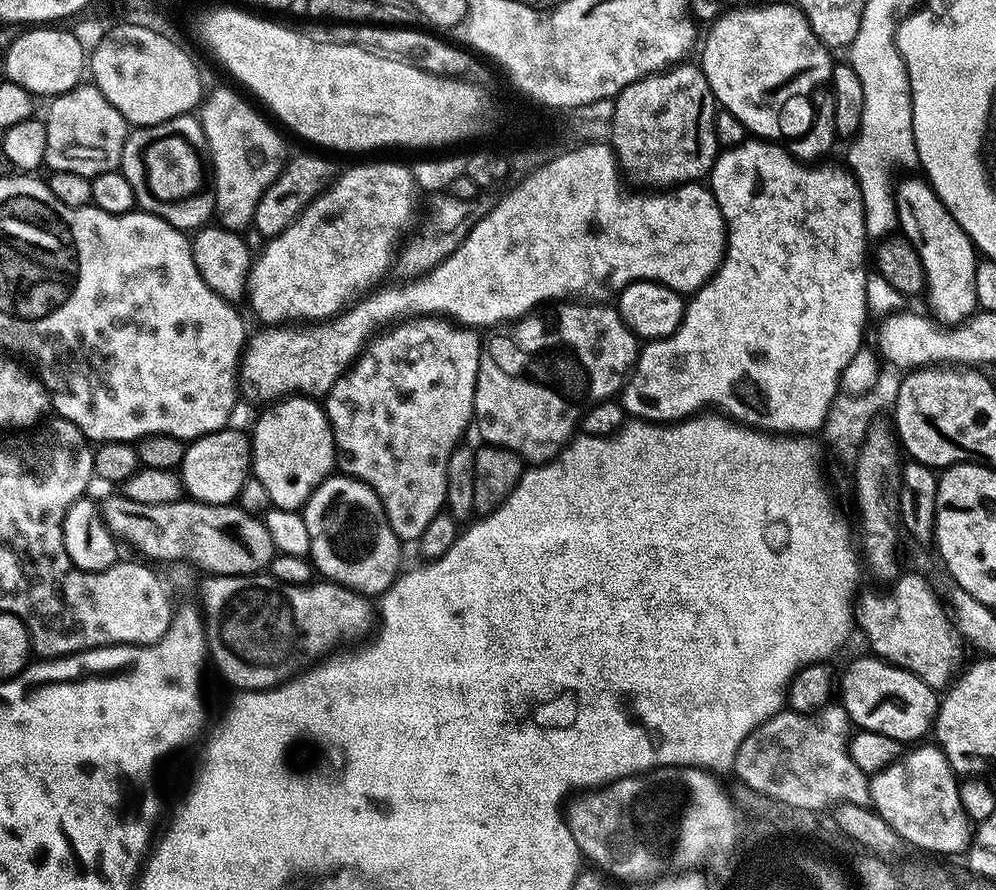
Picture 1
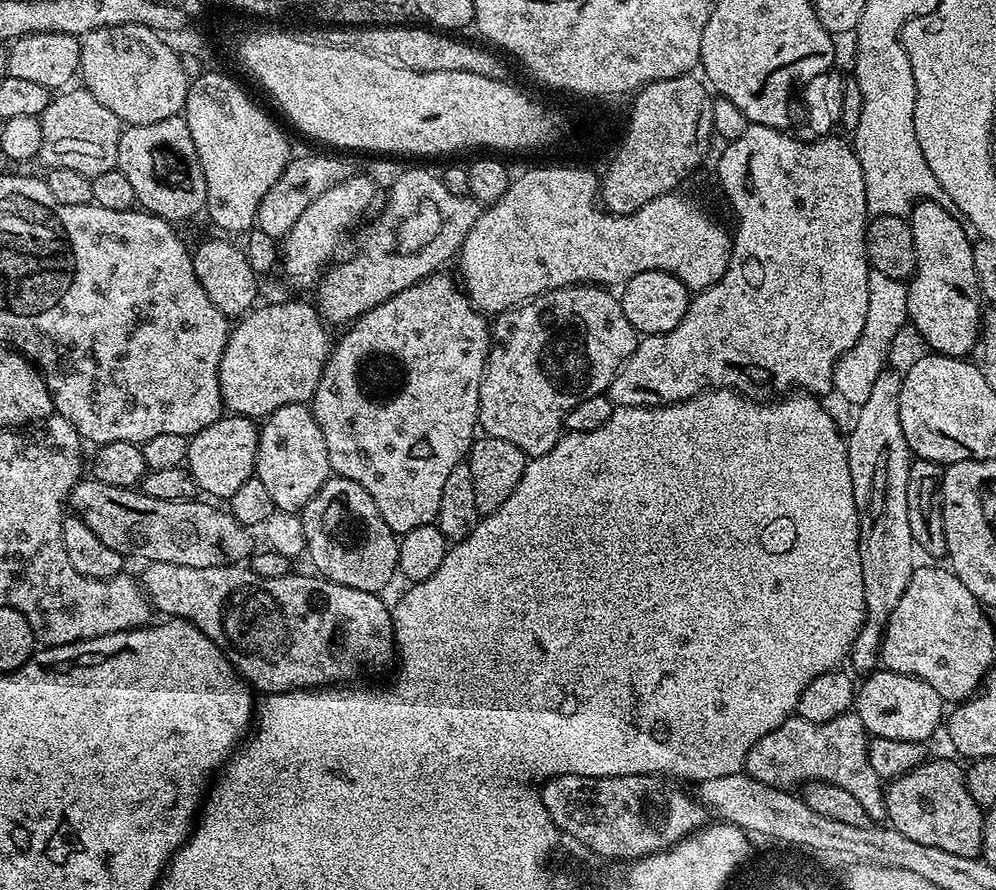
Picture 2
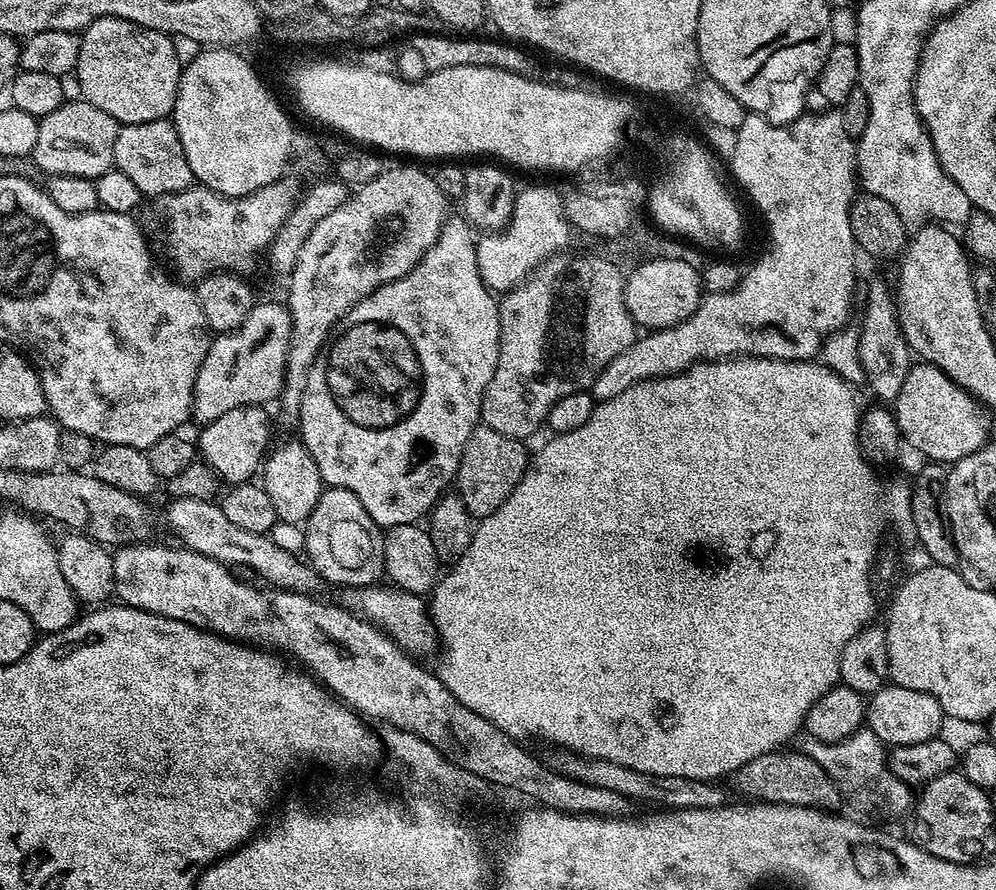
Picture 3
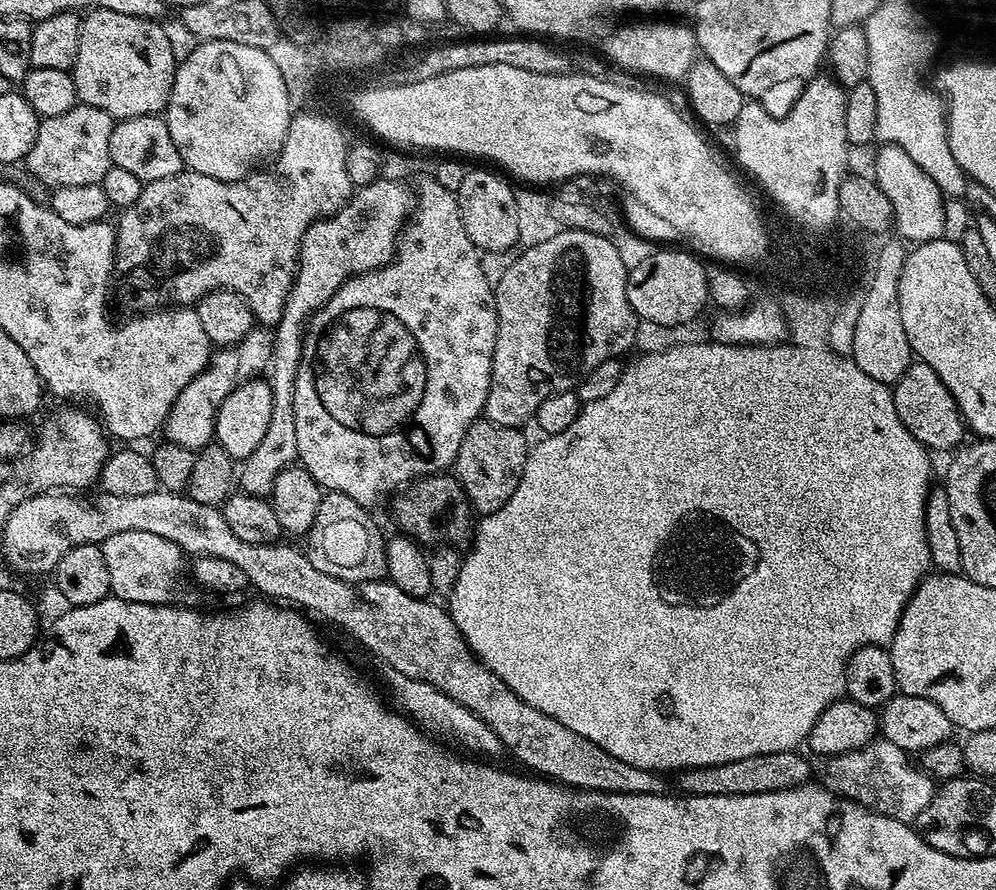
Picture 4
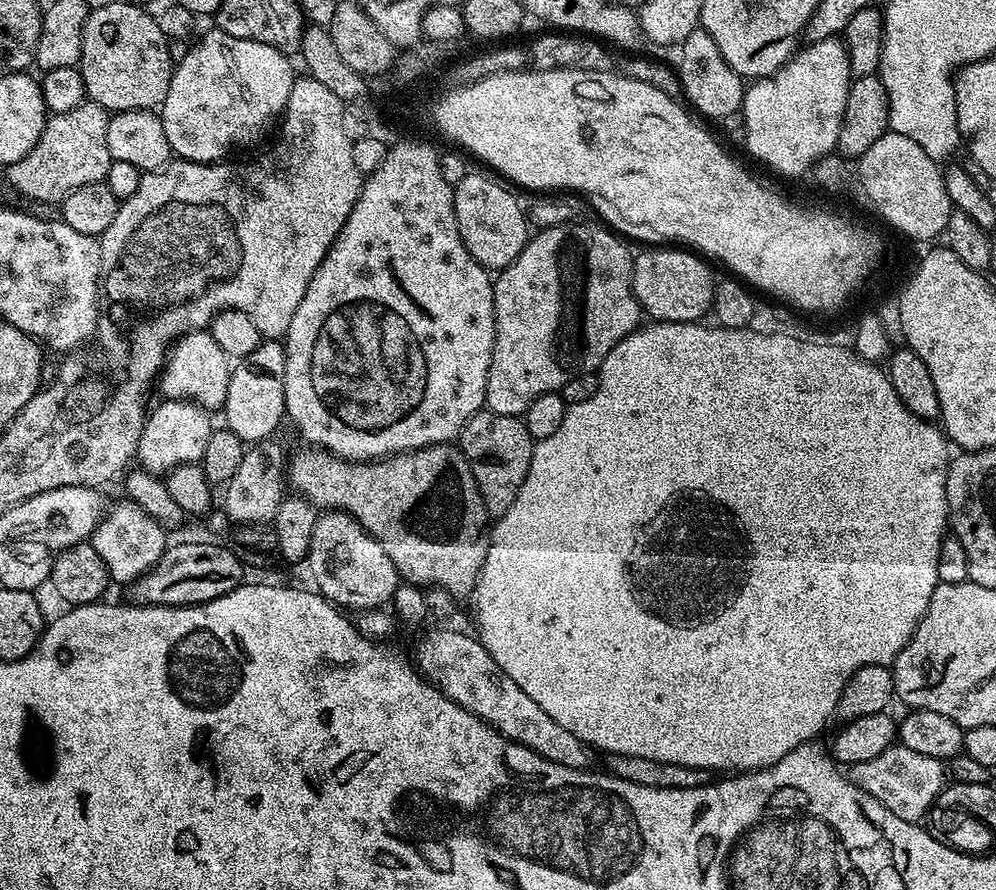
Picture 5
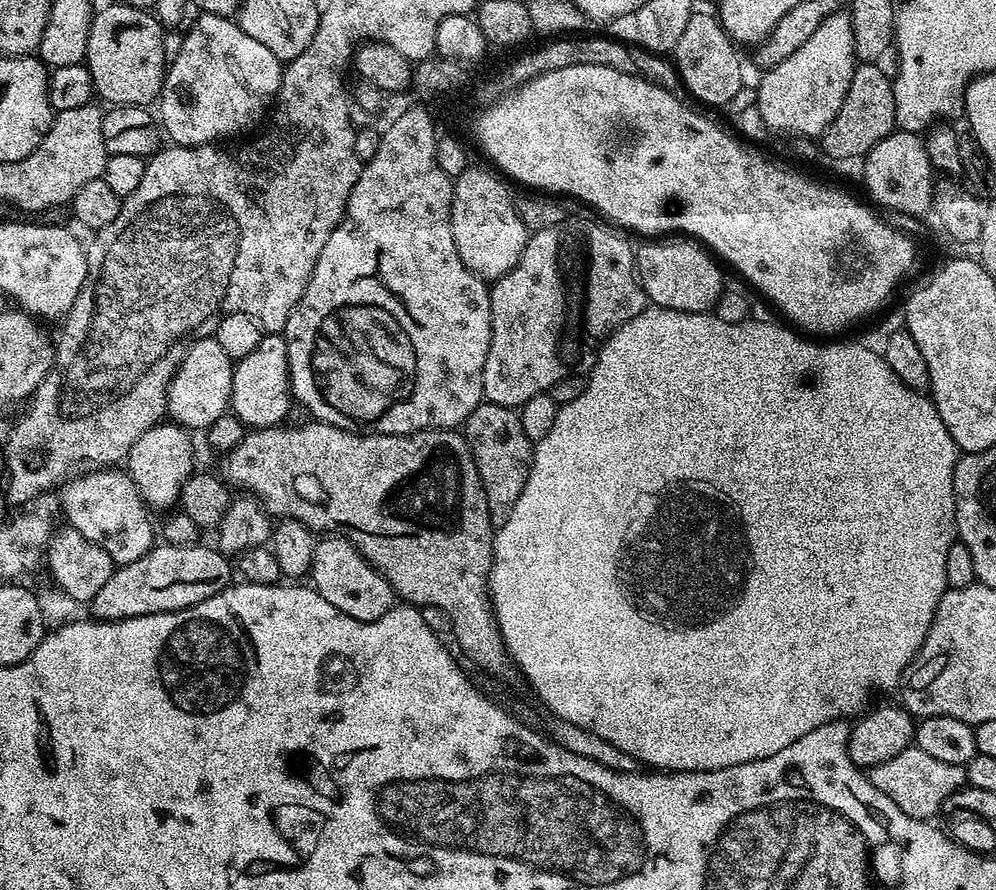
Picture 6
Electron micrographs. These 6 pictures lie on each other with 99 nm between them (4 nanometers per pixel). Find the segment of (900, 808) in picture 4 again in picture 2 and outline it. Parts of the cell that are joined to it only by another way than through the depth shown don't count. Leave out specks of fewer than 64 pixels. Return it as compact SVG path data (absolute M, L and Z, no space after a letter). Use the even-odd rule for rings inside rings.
M855 710L838 714L828 722L806 721L793 714L750 746L743 771L750 778L758 778L758 782L766 782L766 786L789 790L805 782L825 780L827 784L840 786L847 793L854 794L854 798L862 804L867 819L880 822L888 814L884 801L886 788L870 766L869 739Z

